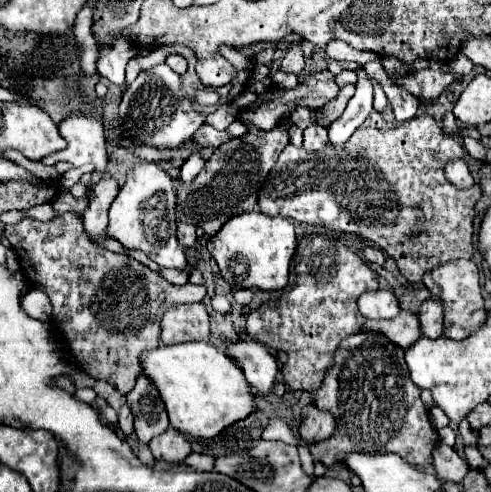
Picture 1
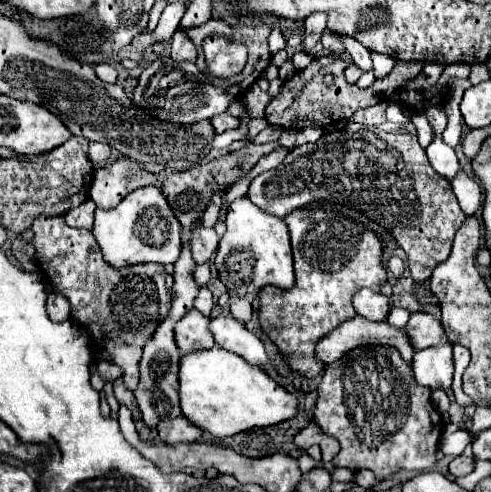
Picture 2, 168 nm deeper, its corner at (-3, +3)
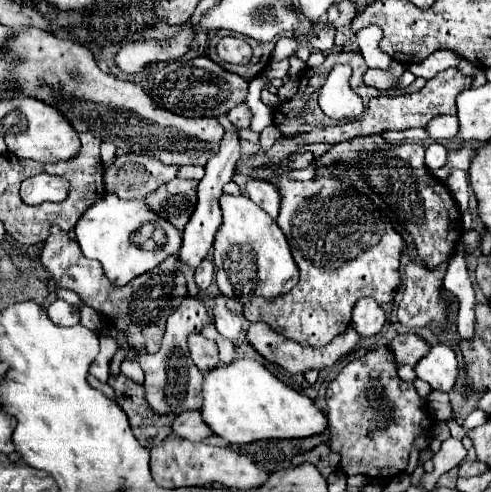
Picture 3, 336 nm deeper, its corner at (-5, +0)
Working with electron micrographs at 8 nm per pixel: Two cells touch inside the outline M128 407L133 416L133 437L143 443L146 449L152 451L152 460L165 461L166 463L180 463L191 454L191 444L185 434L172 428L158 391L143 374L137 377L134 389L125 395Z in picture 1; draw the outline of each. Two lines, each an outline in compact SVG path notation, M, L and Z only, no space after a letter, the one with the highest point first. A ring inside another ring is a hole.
M139 375L134 389L125 397L133 416L133 437L138 437L142 446L166 432L170 423L165 407L146 376Z
M169 426L165 433L149 441L146 449L152 451L152 460L165 461L166 463L180 463L191 454L191 444L185 434Z

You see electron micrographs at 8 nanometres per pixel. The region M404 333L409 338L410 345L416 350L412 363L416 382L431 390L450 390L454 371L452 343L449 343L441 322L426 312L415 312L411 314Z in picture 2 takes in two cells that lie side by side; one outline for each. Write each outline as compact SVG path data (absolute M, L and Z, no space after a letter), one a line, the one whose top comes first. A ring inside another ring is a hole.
M426 312L411 314L404 328L404 333L415 350L449 343L441 322Z
M452 343L416 350L412 370L416 382L431 390L451 389L453 381Z

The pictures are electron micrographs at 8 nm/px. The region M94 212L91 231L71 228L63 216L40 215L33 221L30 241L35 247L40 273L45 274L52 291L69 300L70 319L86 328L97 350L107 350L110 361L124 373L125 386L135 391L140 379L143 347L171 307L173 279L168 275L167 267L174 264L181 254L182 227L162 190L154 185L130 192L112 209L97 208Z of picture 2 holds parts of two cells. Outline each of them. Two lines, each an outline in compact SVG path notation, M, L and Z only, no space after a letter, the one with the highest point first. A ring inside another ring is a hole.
M154 185L130 192L112 209L97 208L91 228L98 251L113 269L146 263L168 267L176 262L182 249L181 223L173 215L162 190Z
M40 215L33 221L30 231L33 235L30 241L35 247L35 259L37 259L40 273L45 274L52 291L61 293L69 300L70 319L86 328L97 350L107 350L110 354L110 361L117 364L117 367L124 373L122 380L125 386L135 391L140 379L143 347L152 338L162 318L165 318L171 307L173 279L171 275L168 275L167 267L156 263L146 263L127 266L124 269L113 269L98 251L97 241L94 241L91 231L71 228L66 224L63 216Z

